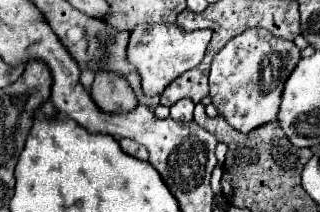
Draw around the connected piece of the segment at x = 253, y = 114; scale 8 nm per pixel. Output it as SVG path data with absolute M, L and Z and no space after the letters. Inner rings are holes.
M246 30L234 36L212 60L210 98L218 114L238 132L246 134L274 120L282 100L282 84L300 60L300 50L290 40L272 36L268 30Z

